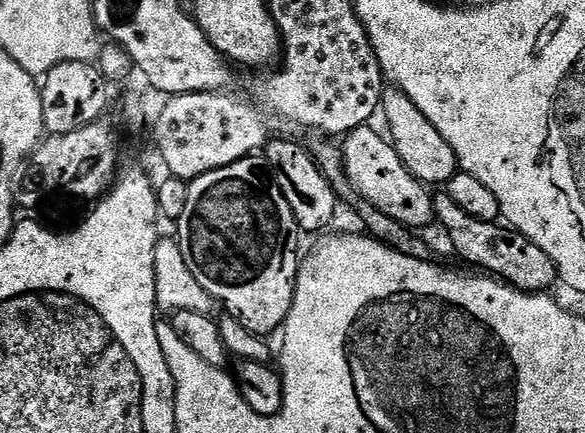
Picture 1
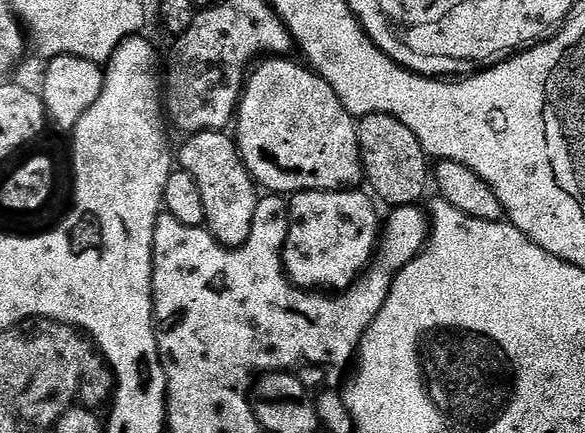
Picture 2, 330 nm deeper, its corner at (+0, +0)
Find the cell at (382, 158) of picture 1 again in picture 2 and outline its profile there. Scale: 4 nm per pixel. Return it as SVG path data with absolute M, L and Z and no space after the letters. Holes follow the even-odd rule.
M264 58L249 71L234 121L240 160L257 185L272 194L355 189L359 185L356 183L364 180L357 121L342 106L332 87L311 67L300 64L295 64L292 58Z

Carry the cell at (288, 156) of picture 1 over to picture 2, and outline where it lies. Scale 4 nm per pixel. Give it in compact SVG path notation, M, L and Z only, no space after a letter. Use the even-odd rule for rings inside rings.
M310 190L309 192L295 193L287 201L288 237L284 243L282 259L288 279L297 288L331 290L333 293L339 294L351 284L355 284L364 269L372 263L378 241L382 235L382 216L376 213L377 201L367 191L364 191L365 193L360 191L323 192L322 190Z

